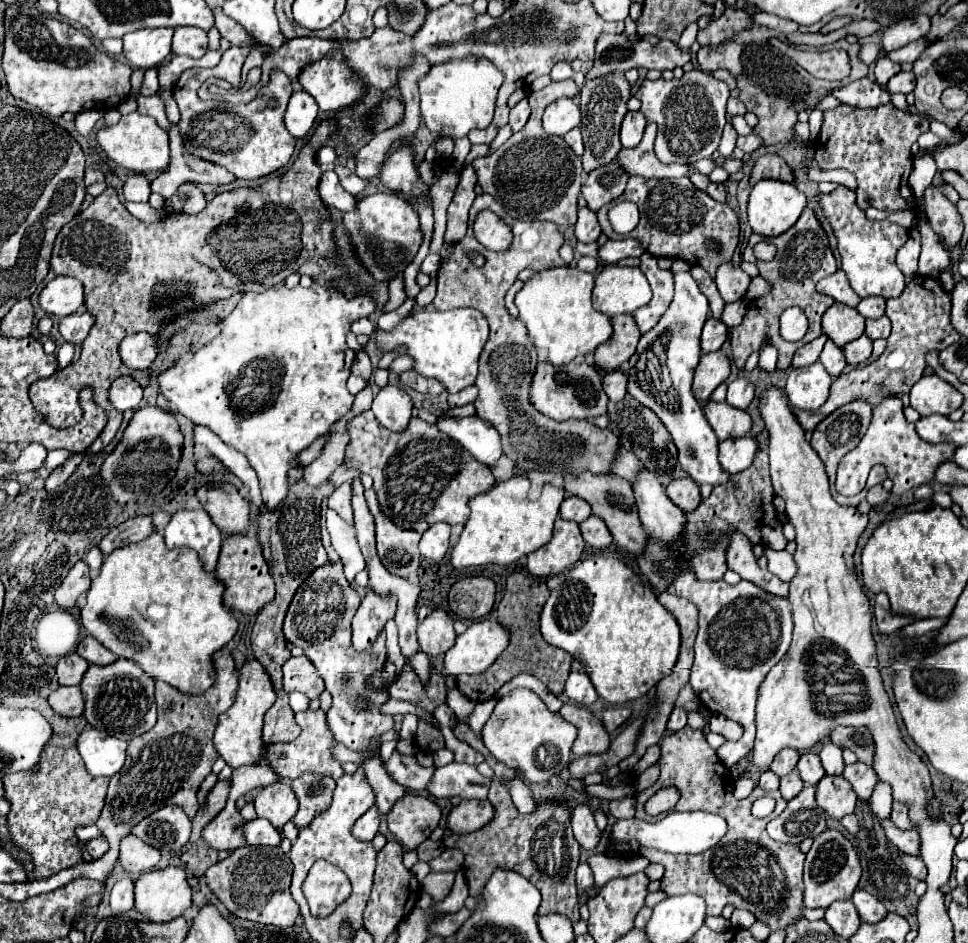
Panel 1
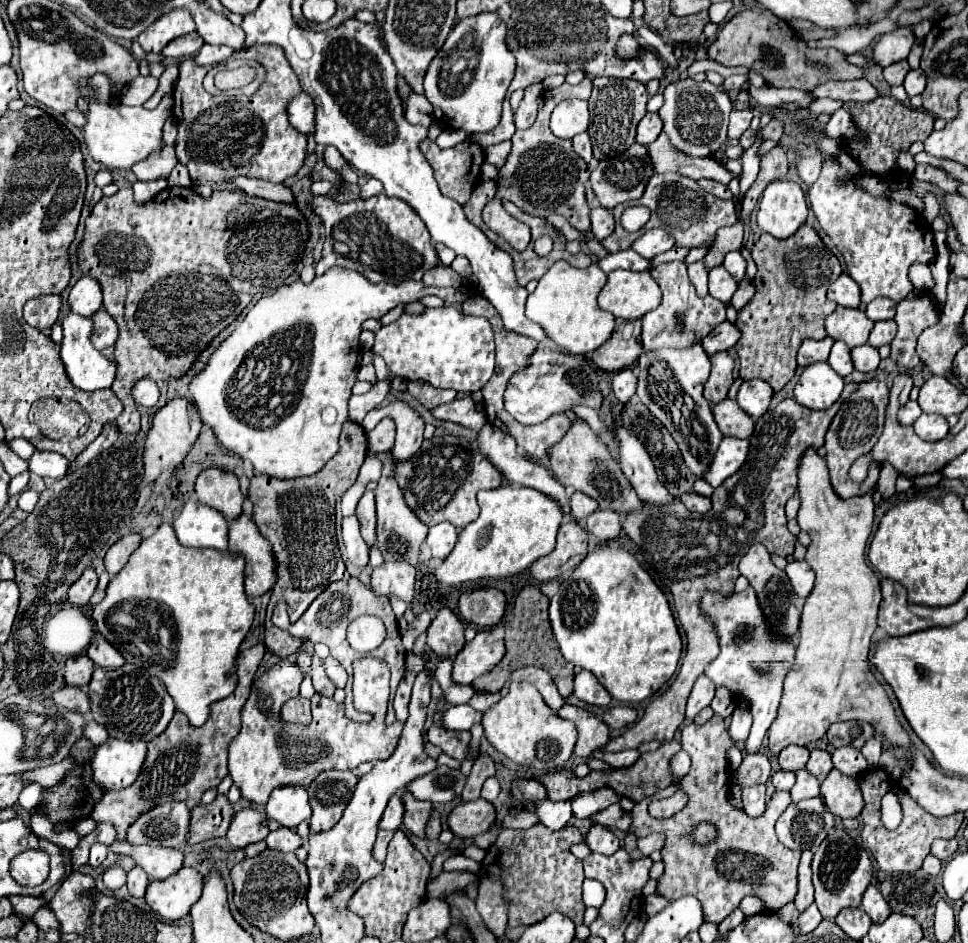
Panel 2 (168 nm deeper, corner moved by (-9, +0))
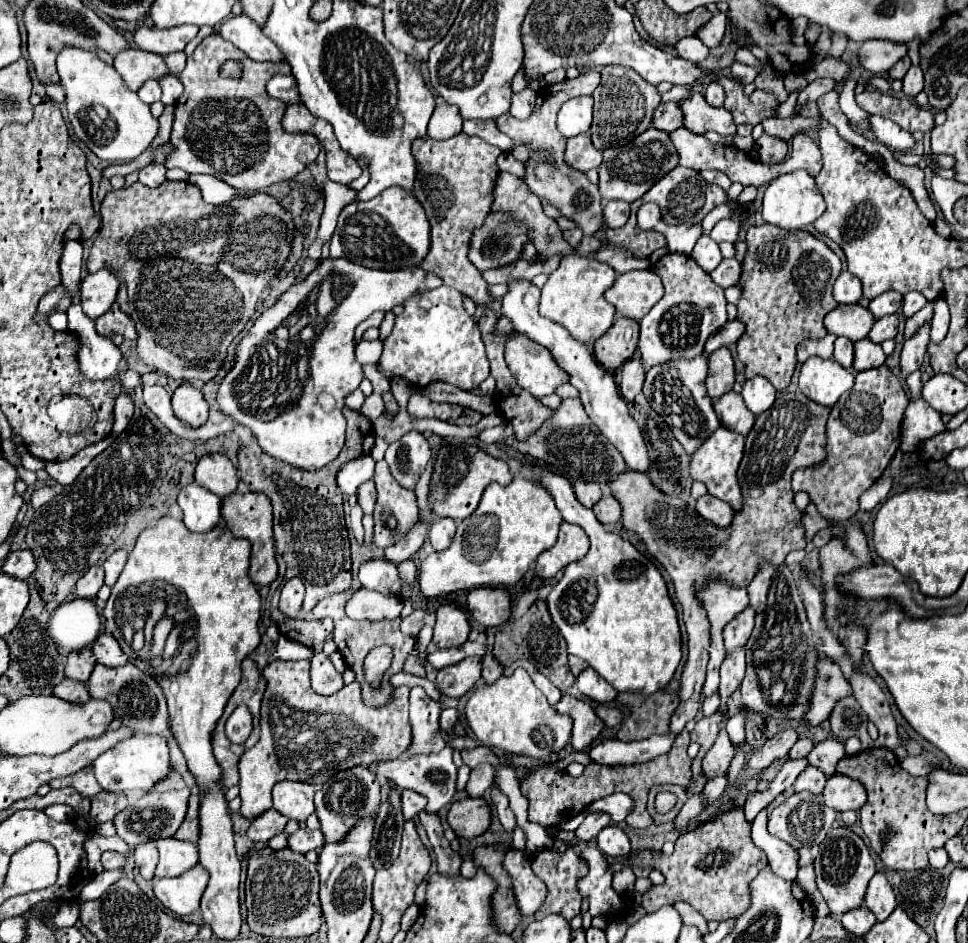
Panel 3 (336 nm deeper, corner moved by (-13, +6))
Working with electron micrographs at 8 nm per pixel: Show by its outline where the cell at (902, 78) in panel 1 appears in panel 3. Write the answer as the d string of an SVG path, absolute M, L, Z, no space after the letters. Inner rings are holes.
M911 66L903 78L903 94L913 98L923 90L923 72L919 66Z

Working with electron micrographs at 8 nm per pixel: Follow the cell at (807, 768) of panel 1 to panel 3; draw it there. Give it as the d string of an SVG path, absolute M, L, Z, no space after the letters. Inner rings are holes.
M827 738L819 744L815 744L815 748L809 752L807 760L811 766L817 766L827 776L831 776L831 774L835 774L835 766L843 756L845 756L843 742L837 738Z

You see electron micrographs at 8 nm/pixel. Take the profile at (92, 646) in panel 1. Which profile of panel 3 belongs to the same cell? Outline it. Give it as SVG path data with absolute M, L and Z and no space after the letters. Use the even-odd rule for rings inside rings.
M107 632L101 634L101 636L95 640L95 644L93 644L91 650L93 650L97 662L103 664L103 666L115 668L115 666L127 664L127 656L125 656L123 650L119 648L117 640L115 640L111 634L107 634Z

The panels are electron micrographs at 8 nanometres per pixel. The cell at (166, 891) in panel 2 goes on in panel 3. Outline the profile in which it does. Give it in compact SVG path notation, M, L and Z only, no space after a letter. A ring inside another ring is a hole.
M197 864L177 878L161 878L153 884L159 902L175 912L177 916L187 916L199 908L199 900L209 882L209 872Z

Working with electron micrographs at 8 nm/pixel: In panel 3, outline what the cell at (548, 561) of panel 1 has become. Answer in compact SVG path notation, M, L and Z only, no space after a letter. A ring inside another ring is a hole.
M563 522L561 530L559 530L557 544L553 548L545 550L537 558L535 572L541 578L553 578L567 564L581 560L587 554L587 550L589 550L589 538L587 538L587 534L579 526Z

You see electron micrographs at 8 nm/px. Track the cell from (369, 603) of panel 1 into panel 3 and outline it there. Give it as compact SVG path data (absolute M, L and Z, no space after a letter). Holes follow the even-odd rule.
M419 512L417 524L409 530L409 534L407 534L405 538L401 538L399 542L391 544L389 548L385 548L385 560L393 562L393 564L405 562L413 552L417 552L417 550L423 546L425 534L427 534L427 526L423 524L423 516L421 516L421 512Z

